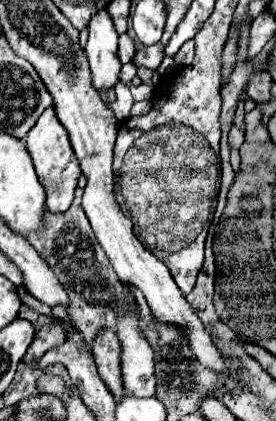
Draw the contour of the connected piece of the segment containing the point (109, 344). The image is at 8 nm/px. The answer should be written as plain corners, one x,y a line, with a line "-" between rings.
104,329
96,337
94,349
92,349
96,367
98,367
98,375
106,383
106,387
110,389
116,401
126,395
124,381
122,381
122,357
120,357
122,353
120,351
122,351
120,341
116,333
110,329

